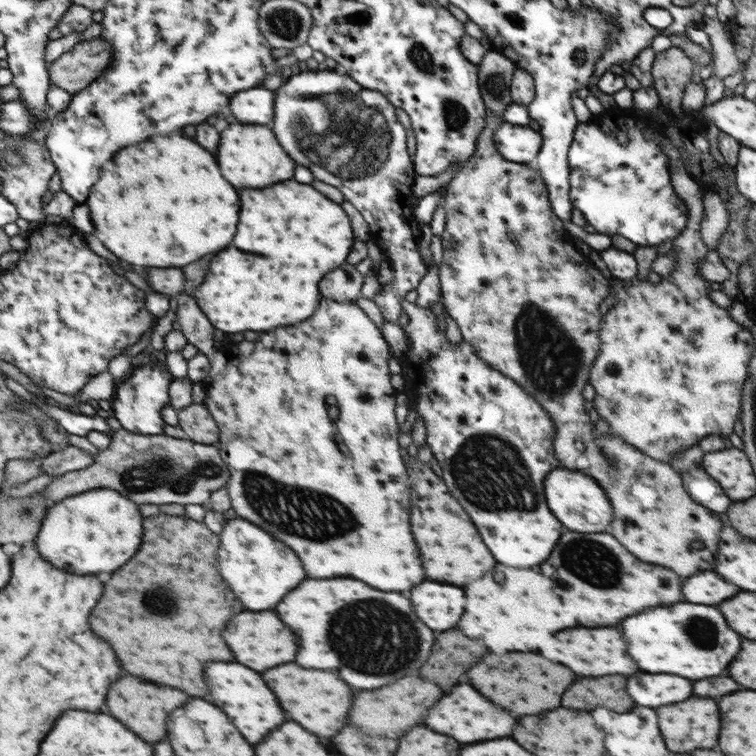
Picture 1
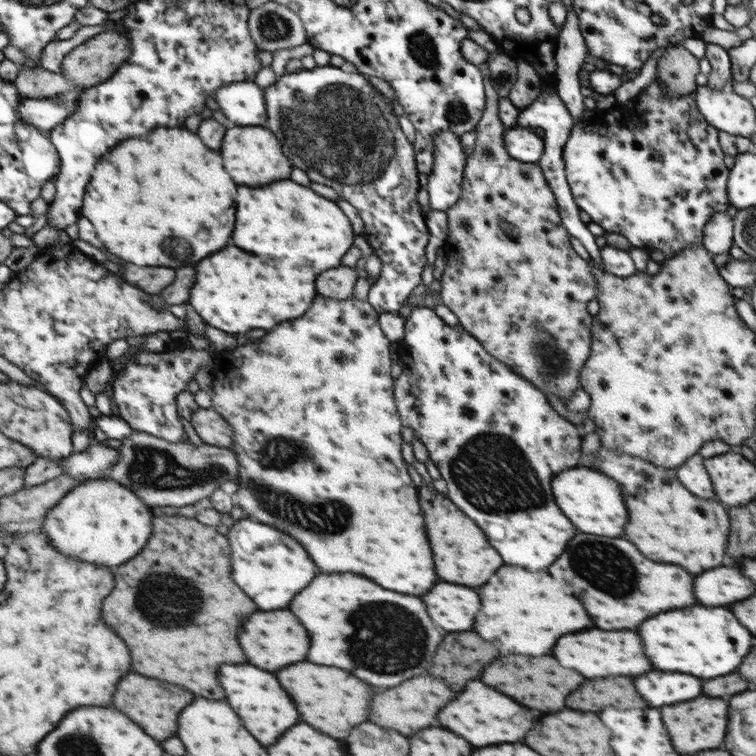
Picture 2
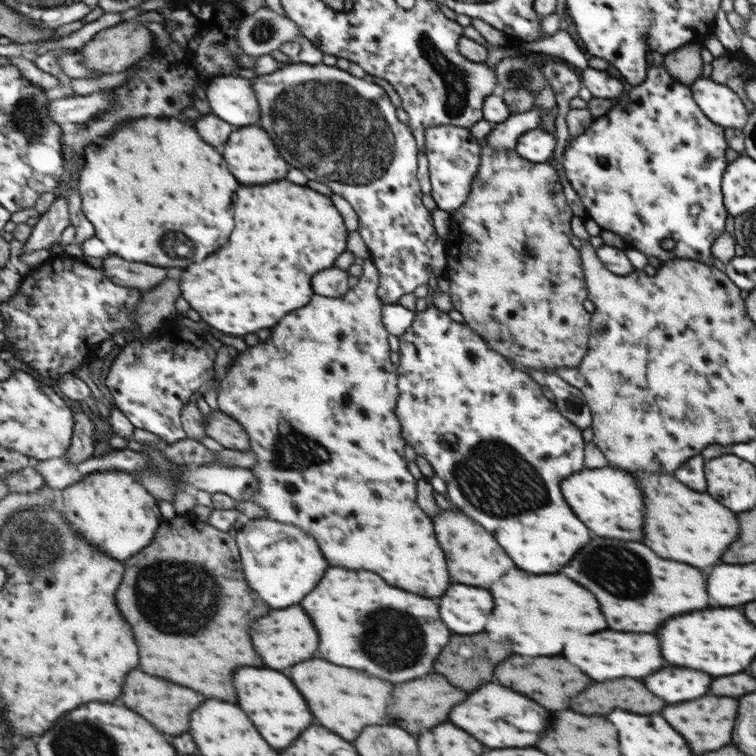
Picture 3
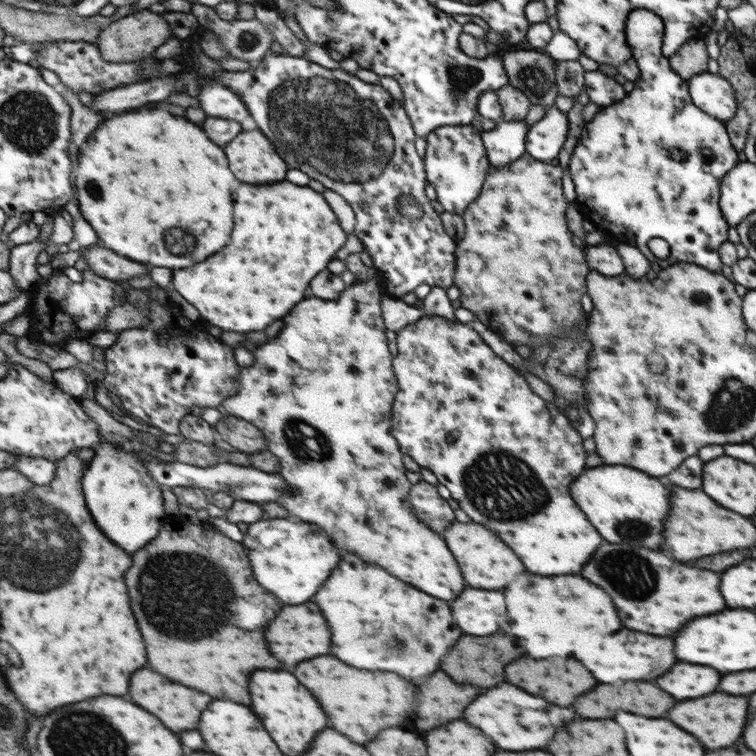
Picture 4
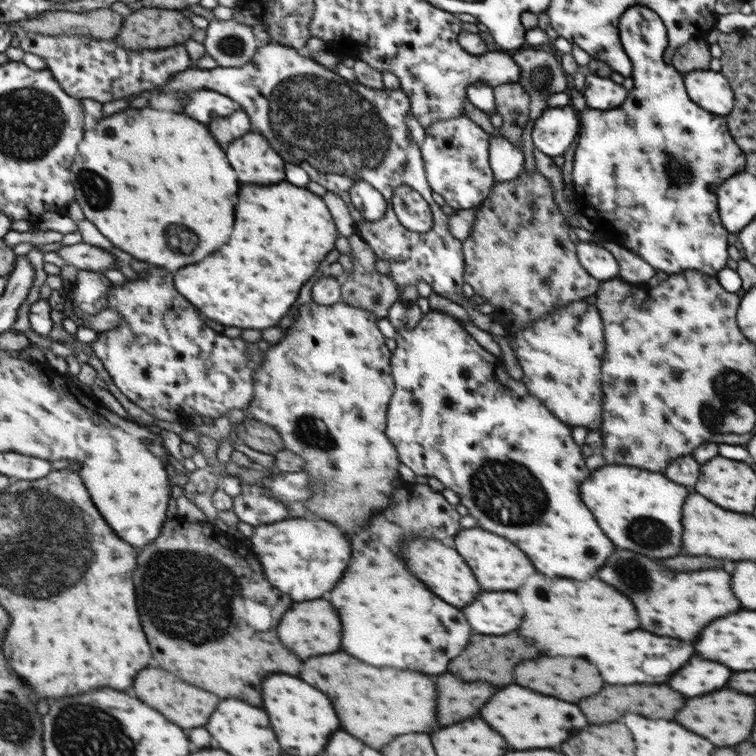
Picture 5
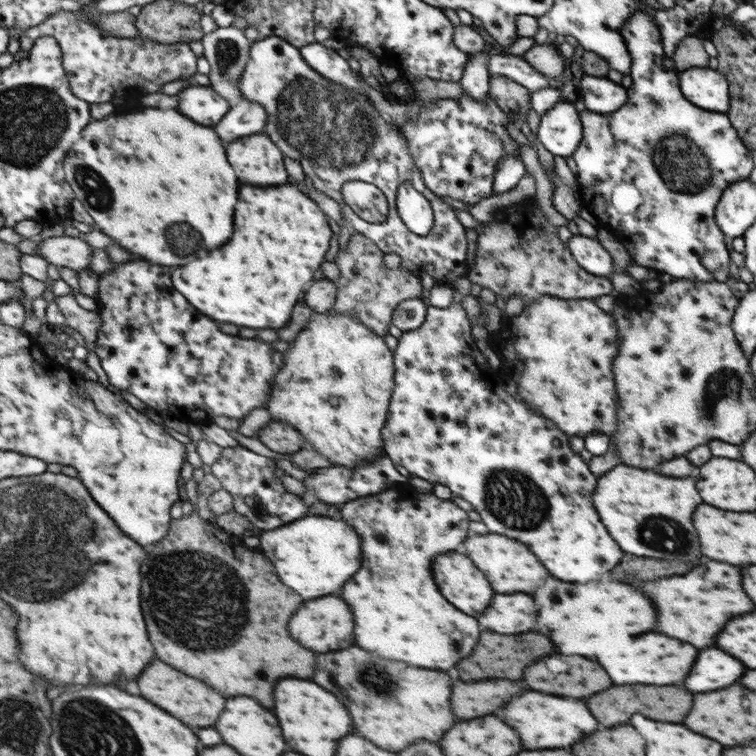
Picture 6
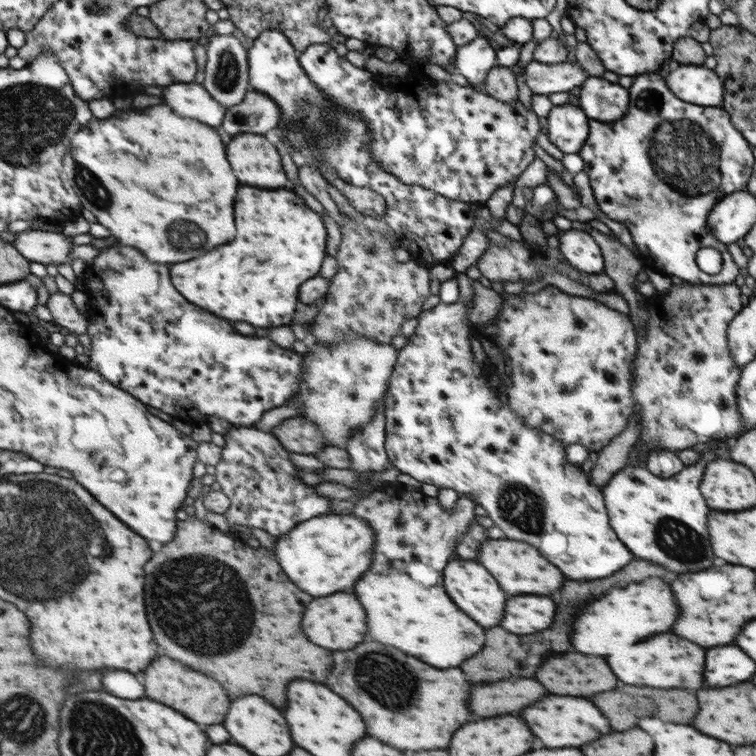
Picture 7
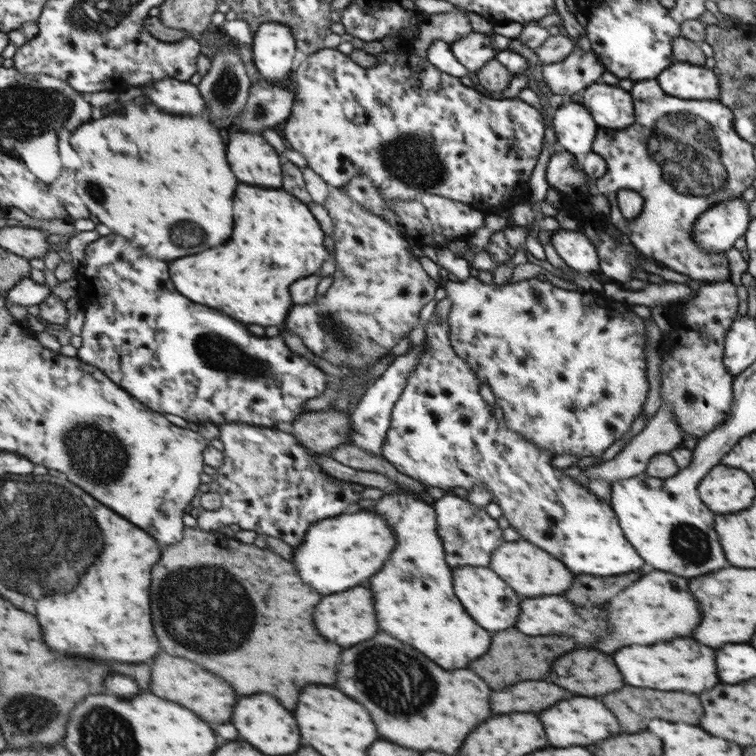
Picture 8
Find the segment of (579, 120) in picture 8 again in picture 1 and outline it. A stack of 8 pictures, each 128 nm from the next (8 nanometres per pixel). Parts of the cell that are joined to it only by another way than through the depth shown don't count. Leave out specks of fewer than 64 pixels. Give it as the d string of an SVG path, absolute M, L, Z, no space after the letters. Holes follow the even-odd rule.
M502 121L492 133L492 142L509 162L532 164L543 145L541 135L527 125Z

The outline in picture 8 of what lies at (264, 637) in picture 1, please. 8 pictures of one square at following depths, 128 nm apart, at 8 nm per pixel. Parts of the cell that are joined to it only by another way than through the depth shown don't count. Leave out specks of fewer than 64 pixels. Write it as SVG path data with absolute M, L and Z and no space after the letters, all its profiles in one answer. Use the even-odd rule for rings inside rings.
M355 586L353 590L345 590L345 594L323 596L319 600L319 604L317 604L317 610L313 610L313 624L317 626L317 632L325 640L331 642L331 636L333 636L333 642L337 646L341 646L341 648L349 648L349 646L353 646L357 642L369 640L377 630L369 590L361 588L361 586Z

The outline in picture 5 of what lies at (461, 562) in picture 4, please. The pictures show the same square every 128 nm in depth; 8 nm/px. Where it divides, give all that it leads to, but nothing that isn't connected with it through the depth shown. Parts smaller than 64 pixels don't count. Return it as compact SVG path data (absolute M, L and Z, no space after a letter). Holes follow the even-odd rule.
M479 526L459 529L449 544L453 548L457 546L457 550L461 550L461 558L465 558L469 566L473 566L473 574L477 574L477 582L481 582L481 590L493 590L493 592L515 590L517 586L523 584L523 580L529 574L535 572L535 568L519 548L515 548L505 538L491 534L491 531L483 530Z

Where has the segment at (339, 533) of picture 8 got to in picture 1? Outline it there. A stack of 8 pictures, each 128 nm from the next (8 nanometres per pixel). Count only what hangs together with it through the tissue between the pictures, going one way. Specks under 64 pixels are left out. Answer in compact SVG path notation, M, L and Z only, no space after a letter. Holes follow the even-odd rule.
M229 515L219 534L221 545L219 545L218 566L221 566L221 574L229 582L231 590L237 594L241 606L245 610L259 612L271 610L291 588L295 588L295 584L303 580L303 568L287 546L273 540L267 532L263 532L253 524L240 517Z

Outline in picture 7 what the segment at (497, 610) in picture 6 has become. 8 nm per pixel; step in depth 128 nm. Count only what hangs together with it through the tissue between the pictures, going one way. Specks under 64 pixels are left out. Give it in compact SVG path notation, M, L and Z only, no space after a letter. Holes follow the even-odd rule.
M513 596L505 602L501 628L511 634L528 635L545 630L553 620L553 602L543 596Z

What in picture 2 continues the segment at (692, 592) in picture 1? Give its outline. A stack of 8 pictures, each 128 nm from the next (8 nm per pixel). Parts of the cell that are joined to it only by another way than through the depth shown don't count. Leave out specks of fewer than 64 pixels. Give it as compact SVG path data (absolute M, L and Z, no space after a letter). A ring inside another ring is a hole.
M719 566L717 570L707 570L693 578L693 594L703 606L723 606L743 600L755 592L749 580L743 580L735 568Z

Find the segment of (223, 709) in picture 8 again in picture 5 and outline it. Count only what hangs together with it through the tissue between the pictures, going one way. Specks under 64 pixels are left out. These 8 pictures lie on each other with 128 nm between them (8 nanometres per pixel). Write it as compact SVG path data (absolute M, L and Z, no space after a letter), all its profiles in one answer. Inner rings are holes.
M145 668L141 674L137 674L137 686L135 686L137 696L143 702L149 702L155 710L161 710L165 718L171 722L177 722L181 728L199 728L209 722L209 716L217 710L219 698L207 690L201 690L197 686L191 686L187 682L181 682L181 678L173 676L171 672L165 672L163 668Z

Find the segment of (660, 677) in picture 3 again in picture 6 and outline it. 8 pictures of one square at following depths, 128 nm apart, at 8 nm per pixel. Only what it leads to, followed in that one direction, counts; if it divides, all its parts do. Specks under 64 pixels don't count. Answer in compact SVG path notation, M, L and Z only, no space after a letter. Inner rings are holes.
M707 648L697 654L697 666L689 670L689 678L685 678L683 686L691 694L719 690L721 686L725 688L733 684L741 676L741 670L743 666L725 652L717 648Z

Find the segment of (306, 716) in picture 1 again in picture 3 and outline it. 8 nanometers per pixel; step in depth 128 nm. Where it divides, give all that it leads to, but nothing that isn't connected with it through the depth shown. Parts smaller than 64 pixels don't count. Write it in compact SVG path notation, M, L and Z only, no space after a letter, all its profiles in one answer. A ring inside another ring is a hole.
M305 660L299 662L289 670L289 678L293 678L293 686L305 694L305 702L309 702L309 710L313 710L313 718L321 722L327 730L333 730L333 734L341 734L345 740L355 740L355 736L361 732L367 724L381 724L383 710L389 702L391 684L371 678L367 674L333 666L323 660Z

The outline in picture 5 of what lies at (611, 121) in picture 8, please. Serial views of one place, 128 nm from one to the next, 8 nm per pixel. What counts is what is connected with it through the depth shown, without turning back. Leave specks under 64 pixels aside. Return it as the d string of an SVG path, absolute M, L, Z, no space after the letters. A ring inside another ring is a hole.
M585 74L585 84L582 95L586 107L594 110L611 110L624 103L628 92L612 82L610 78L601 78L600 75Z

